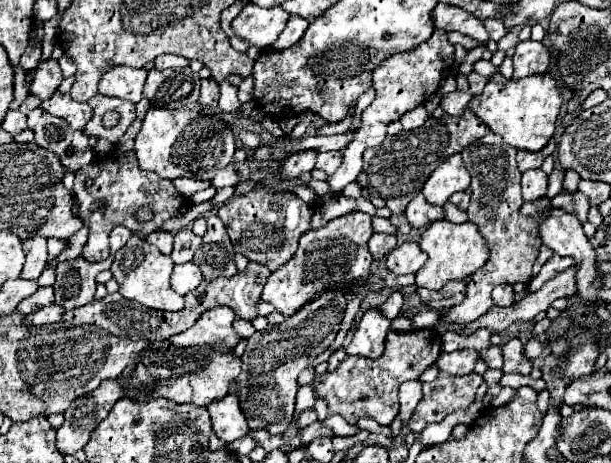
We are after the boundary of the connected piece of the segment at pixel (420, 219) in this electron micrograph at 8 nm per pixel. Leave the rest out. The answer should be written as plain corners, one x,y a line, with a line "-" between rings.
419,192
409,204
407,204
407,210
405,210
405,218
409,220
409,224
413,228
421,228
421,226
427,226
435,220
441,220
443,218
443,210
439,206
433,206
433,204
427,204
427,200
423,198
423,194

